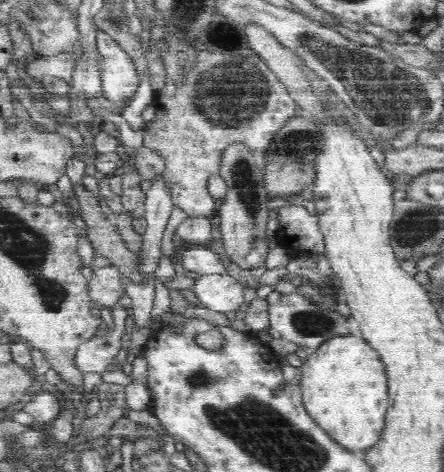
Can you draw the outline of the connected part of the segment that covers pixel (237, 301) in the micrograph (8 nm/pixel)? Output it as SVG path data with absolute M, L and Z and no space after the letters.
M224 274L200 275L194 282L193 289L201 305L232 315L244 303L242 285L233 277Z

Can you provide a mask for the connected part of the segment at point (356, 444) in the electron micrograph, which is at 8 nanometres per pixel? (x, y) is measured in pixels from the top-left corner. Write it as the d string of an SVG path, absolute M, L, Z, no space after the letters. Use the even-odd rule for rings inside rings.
M348 334L348 336L338 336L331 338L330 340L324 341L318 348L313 351L309 351L307 360L301 366L301 384L299 387L302 390L302 399L304 400L304 407L308 412L308 415L312 417L316 424L323 429L333 442L344 448L345 451L349 451L356 454L362 454L364 451L368 451L370 448L375 447L375 445L380 441L382 432L385 428L385 418L388 411L388 380L384 376L384 364L380 364L380 355L363 339L358 338L353 335Z

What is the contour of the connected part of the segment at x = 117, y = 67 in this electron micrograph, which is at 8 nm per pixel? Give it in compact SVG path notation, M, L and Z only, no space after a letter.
M102 29L97 30L97 51L100 53L101 87L112 102L120 102L135 95L140 78L134 61L116 40Z

